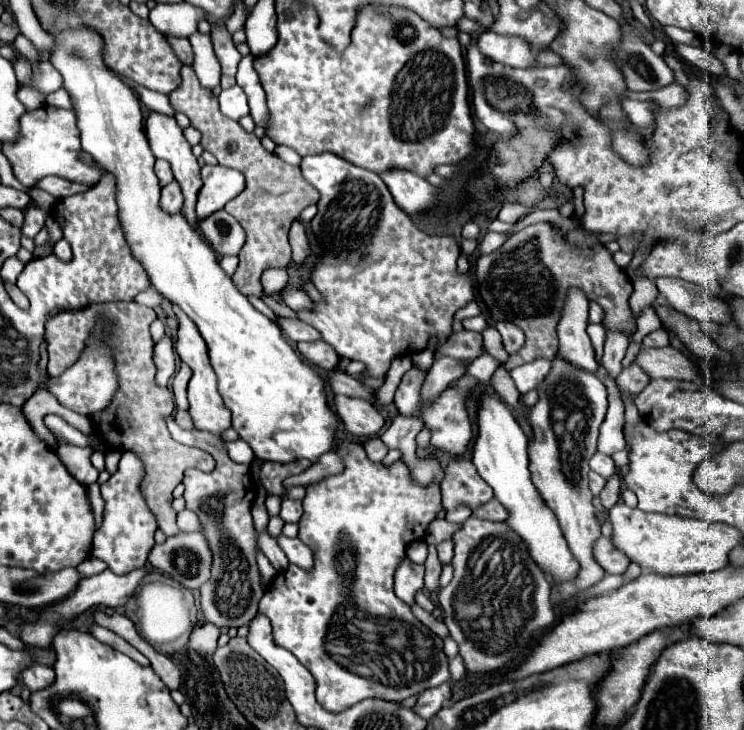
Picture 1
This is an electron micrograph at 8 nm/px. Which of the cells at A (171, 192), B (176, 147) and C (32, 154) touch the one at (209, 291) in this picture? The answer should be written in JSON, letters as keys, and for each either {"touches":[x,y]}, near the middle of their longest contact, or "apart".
{"A":{"touches":[164,208]},"B":{"touches":[148,140]},"C":{"touches":[77,128]}}

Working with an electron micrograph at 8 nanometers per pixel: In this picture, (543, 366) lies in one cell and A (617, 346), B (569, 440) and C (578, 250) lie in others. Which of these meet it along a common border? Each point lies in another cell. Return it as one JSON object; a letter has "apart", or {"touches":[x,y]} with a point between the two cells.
{"A":"apart","B":{"touches":[545,375]},"C":{"touches":[531,361]}}

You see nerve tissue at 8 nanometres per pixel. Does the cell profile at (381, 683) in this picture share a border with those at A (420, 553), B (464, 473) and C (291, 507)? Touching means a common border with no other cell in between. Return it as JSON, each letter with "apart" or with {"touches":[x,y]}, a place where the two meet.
{"A":{"touches":[411,543]},"B":{"touches":[440,495]},"C":{"touches":[302,512]}}

